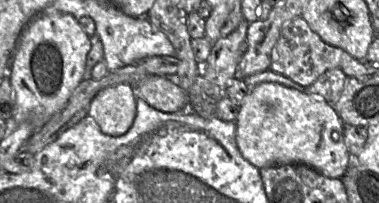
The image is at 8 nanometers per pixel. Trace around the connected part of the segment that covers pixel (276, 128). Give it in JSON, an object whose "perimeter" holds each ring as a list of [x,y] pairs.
{"perimeter":[[[261,83],[251,89],[235,124],[241,155],[258,169],[305,164],[327,178],[342,179],[352,163],[344,141],[344,123],[334,105],[278,83]]]}

